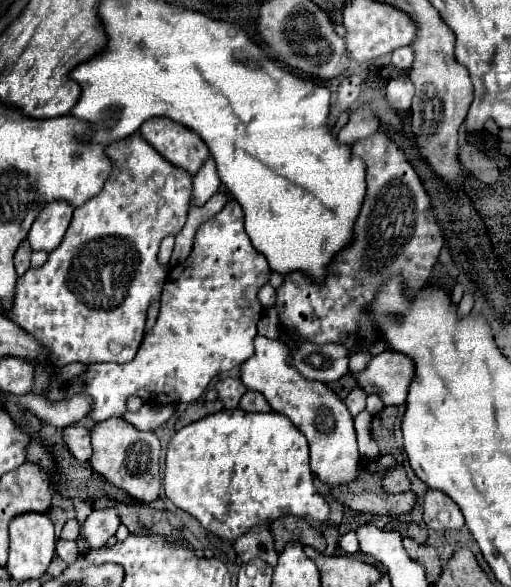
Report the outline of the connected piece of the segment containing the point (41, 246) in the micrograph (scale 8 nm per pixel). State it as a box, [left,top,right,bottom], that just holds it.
[29,202,73,252]

